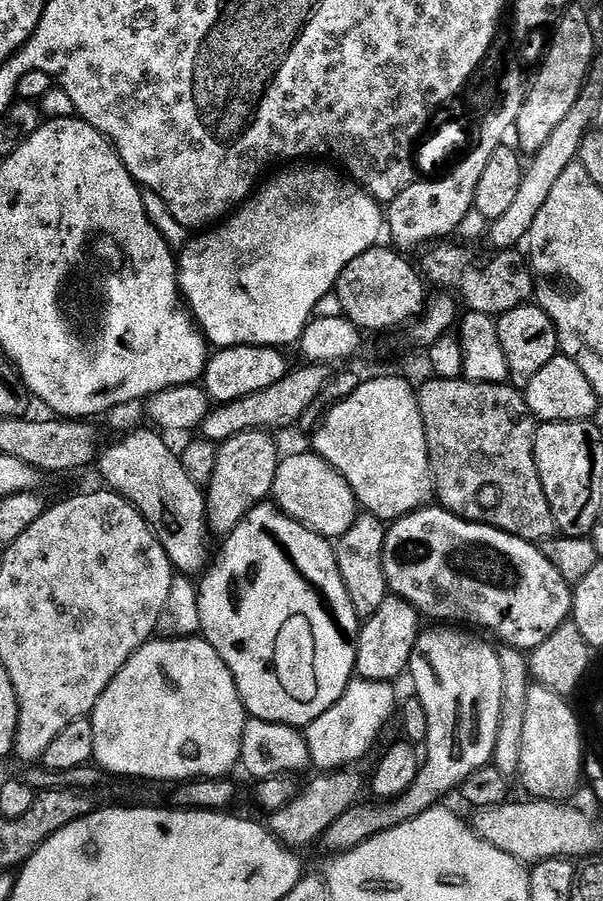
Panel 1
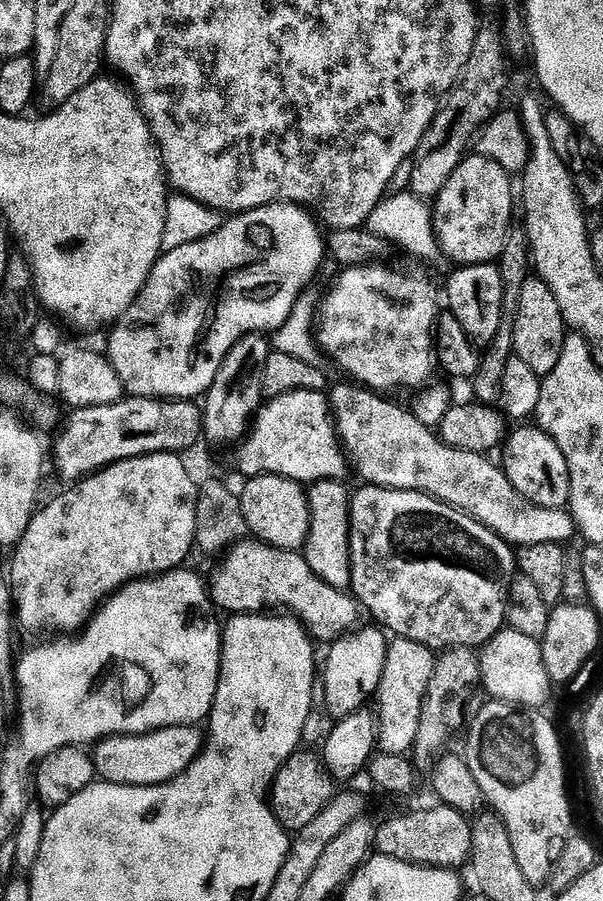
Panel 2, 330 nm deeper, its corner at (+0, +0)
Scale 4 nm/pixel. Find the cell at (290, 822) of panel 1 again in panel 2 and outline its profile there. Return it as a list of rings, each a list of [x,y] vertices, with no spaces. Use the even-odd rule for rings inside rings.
[[[396,638],[389,643],[382,682],[374,697],[375,703],[380,703],[380,712],[378,711],[380,752],[402,756],[415,749],[418,726],[422,718],[422,706],[437,659],[437,653],[422,642]]]

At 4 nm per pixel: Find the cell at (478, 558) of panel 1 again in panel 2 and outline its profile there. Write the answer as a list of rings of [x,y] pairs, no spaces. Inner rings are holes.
[[[360,486],[351,497],[352,526],[353,529],[372,528],[365,538],[364,544],[353,543],[351,595],[358,601],[359,607],[364,608],[373,616],[377,625],[383,626],[393,637],[422,642],[433,650],[447,650],[449,648],[483,649],[505,627],[510,611],[510,593],[518,580],[518,552],[513,545],[507,544],[498,534],[491,532],[486,526],[482,526],[473,516],[460,512],[457,508],[451,508],[449,504],[443,504],[440,500],[428,496],[424,492],[403,492],[397,488],[377,488],[375,486]]]

